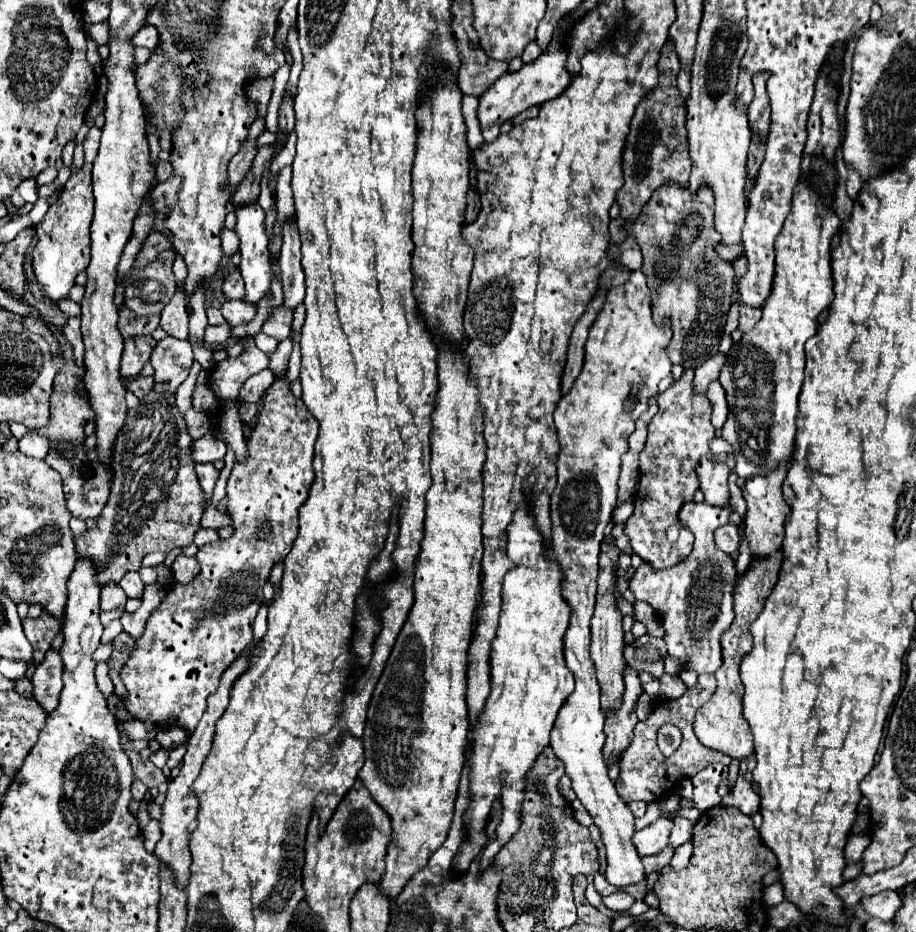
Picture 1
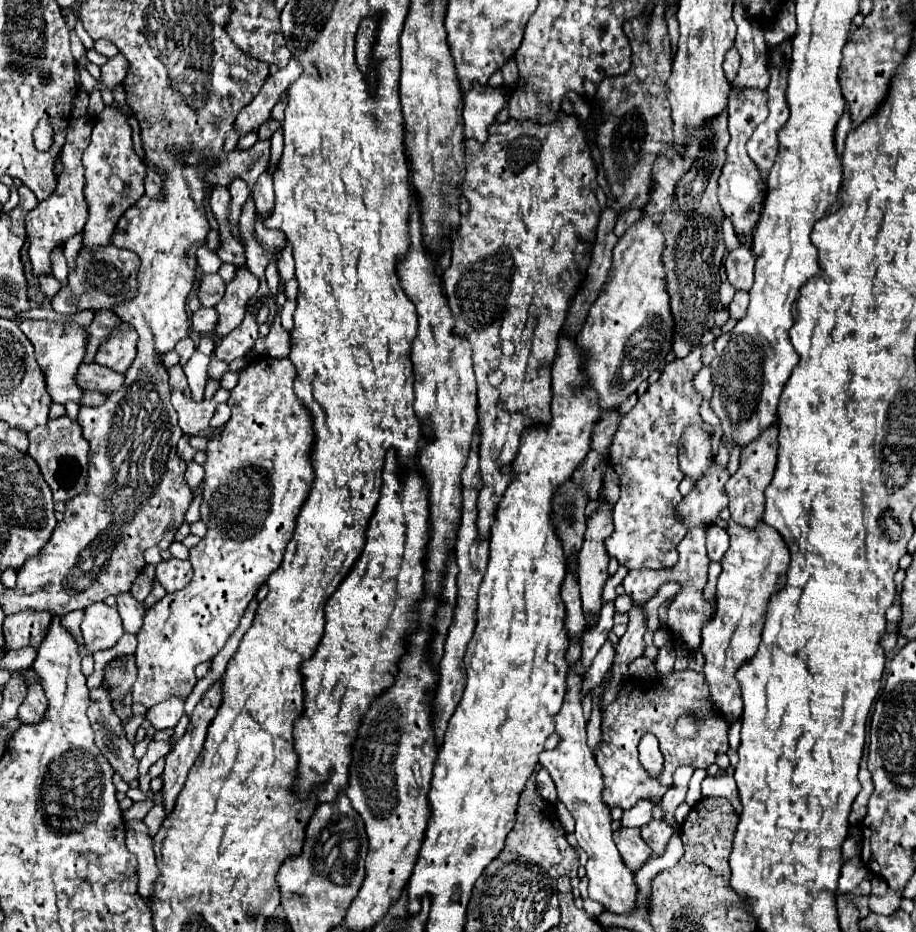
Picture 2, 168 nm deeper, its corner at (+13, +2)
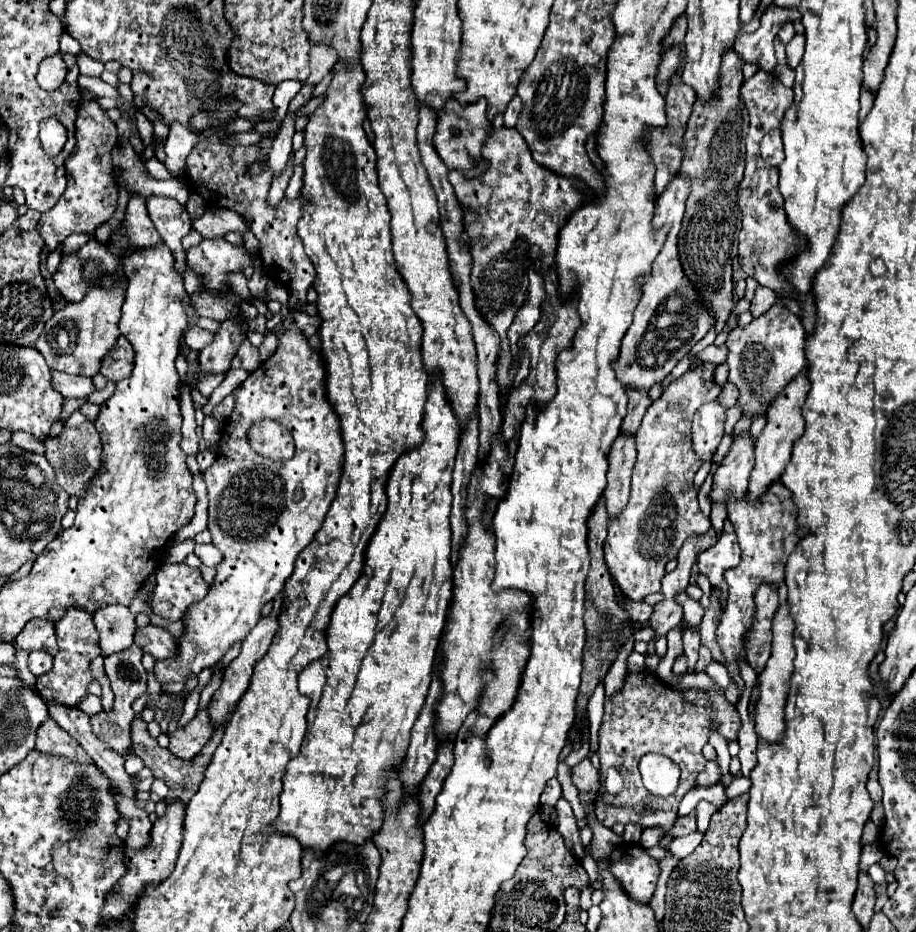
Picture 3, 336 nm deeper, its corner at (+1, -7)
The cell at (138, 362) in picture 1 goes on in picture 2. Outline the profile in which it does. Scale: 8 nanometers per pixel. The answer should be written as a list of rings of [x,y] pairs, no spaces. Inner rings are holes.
[[[120,323],[118,329],[114,329],[108,339],[98,347],[94,361],[116,373],[122,373],[136,357],[136,341],[138,333],[134,331],[134,327]]]

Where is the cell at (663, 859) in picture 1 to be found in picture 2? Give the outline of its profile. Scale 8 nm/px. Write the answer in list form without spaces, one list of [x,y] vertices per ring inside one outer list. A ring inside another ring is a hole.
[[[660,819],[660,821],[650,821],[648,825],[640,827],[640,833],[642,833],[642,839],[652,847],[652,857],[658,857],[660,853],[664,853],[664,847],[674,831],[668,821]]]

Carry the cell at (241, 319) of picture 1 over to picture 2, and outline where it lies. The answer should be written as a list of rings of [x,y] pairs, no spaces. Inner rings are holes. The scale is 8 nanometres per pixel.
[[[198,309],[196,313],[190,315],[190,323],[192,323],[192,331],[196,333],[206,333],[206,331],[212,331],[216,327],[216,321],[218,321],[218,313],[216,309]]]

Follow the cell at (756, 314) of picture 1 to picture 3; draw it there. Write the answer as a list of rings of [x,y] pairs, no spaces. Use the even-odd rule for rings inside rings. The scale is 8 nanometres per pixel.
[[[758,286],[758,288],[756,288],[756,294],[754,294],[754,300],[752,300],[752,306],[750,306],[752,316],[754,316],[754,318],[762,316],[762,314],[770,308],[770,304],[774,304],[774,296],[776,296],[774,290],[764,288],[764,286]]]

